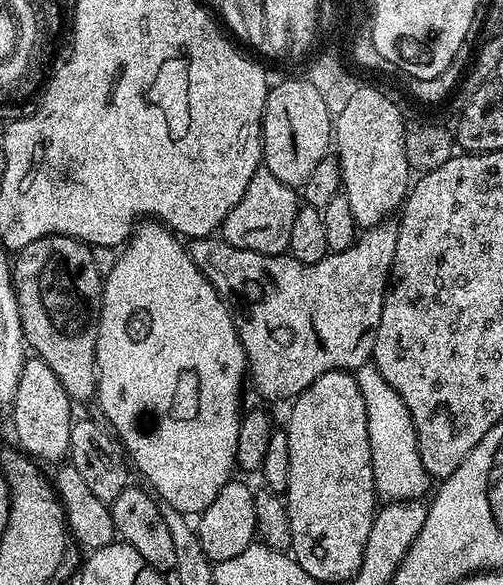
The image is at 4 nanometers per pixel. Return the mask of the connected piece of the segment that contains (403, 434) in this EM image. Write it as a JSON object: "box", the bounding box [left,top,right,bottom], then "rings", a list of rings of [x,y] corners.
{"box":[355,365,431,503],"rings":[[[372,365],[358,367],[355,374],[359,393],[367,409],[367,437],[371,441],[371,469],[378,500],[385,503],[424,500],[431,491],[431,477],[427,469],[423,469],[415,425],[407,405],[403,405],[403,397],[399,397],[399,393],[387,385],[383,373],[379,373]]]}

